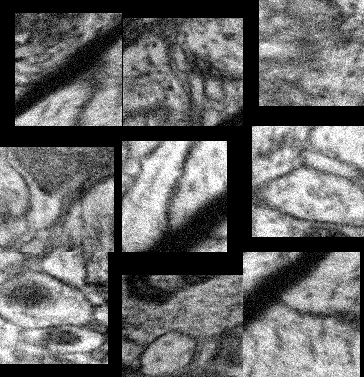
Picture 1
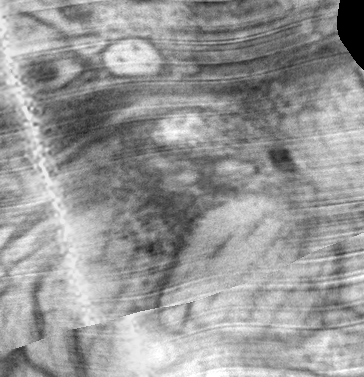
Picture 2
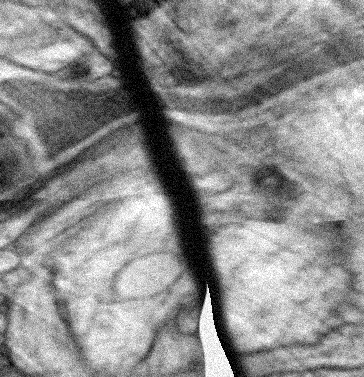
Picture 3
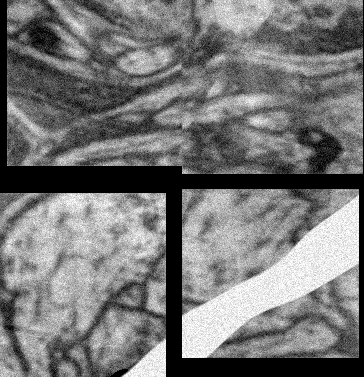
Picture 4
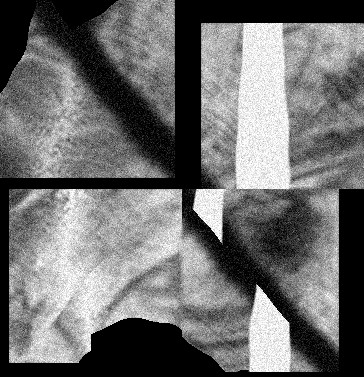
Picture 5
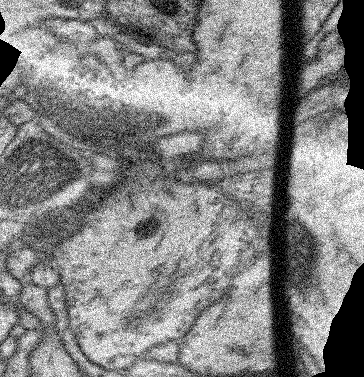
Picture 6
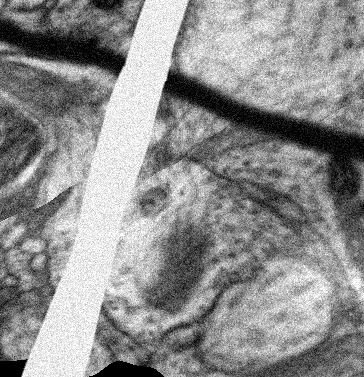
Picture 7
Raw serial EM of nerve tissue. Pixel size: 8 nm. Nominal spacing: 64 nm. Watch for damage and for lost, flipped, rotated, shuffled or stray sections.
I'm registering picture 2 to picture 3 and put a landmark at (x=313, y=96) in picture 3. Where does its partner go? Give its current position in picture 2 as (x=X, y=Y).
(x=313, y=95)

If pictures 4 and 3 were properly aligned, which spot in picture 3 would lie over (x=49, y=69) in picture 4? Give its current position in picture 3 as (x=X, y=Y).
(x=83, y=92)

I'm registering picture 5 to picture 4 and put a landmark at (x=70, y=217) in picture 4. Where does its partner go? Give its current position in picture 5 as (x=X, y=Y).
(x=112, y=204)

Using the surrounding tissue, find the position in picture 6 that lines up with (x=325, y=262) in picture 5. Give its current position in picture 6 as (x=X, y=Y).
(x=316, y=287)

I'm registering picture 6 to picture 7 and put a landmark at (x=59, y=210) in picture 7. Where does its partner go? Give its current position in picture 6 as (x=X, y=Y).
(x=69, y=244)

